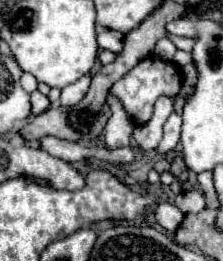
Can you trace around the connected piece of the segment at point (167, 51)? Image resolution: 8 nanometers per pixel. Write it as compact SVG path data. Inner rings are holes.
M161 38L155 46L155 56L161 58L161 60L167 60L171 62L173 56L175 56L175 44L169 40L169 38Z

